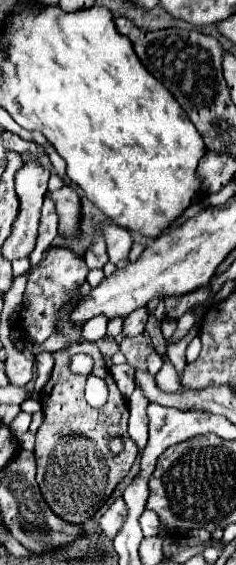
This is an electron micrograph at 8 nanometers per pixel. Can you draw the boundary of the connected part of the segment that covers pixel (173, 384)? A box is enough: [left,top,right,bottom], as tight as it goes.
[155,363,185,391]

